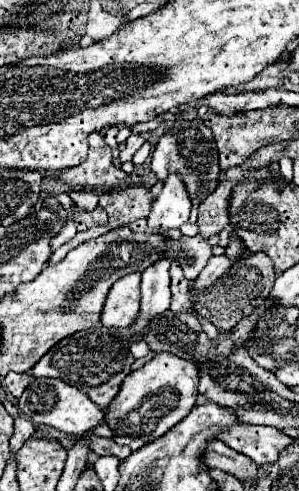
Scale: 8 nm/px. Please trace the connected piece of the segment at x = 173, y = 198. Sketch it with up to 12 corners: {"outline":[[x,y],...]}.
{"outline":[[178,174],[148,216],[154,232],[180,228],[190,218],[190,194]]}

